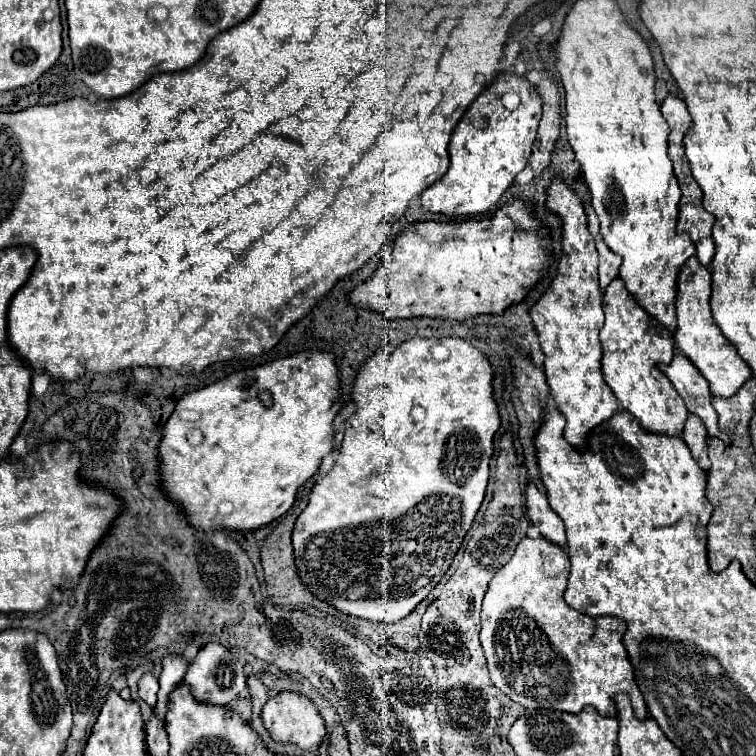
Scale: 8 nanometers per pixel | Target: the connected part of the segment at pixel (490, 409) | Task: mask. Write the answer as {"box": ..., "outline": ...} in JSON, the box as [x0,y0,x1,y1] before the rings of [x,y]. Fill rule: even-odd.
{"box":[293,338,499,622],"outline":[[[411,338],[403,344],[399,344],[389,358],[383,358],[383,350],[375,352],[371,358],[367,358],[359,372],[357,378],[353,382],[353,390],[351,390],[351,400],[355,404],[355,412],[345,420],[345,428],[343,428],[343,442],[339,448],[339,456],[331,468],[331,472],[313,486],[311,494],[309,494],[309,504],[307,508],[299,514],[295,528],[293,528],[293,552],[295,552],[295,566],[297,566],[297,574],[301,578],[301,582],[323,602],[327,602],[329,606],[333,606],[335,610],[339,610],[341,614],[347,616],[357,616],[369,622],[399,622],[401,618],[405,618],[409,612],[413,612],[417,608],[417,604],[439,584],[441,576],[447,572],[447,568],[451,566],[451,560],[455,556],[455,552],[461,546],[461,540],[465,538],[467,530],[471,528],[471,522],[483,502],[485,496],[485,488],[487,488],[487,480],[489,480],[489,458],[493,454],[493,436],[499,428],[499,414],[497,414],[497,404],[493,400],[493,390],[491,390],[491,380],[493,380],[493,370],[489,360],[477,350],[473,348],[469,342],[461,340],[461,338]],[[437,342],[443,344],[445,348],[449,348],[449,358],[443,362],[437,362],[431,358],[429,354],[429,346]],[[413,408],[423,408],[423,416],[421,420],[415,420],[411,416]],[[369,570],[391,570],[391,582],[383,584],[383,582],[371,582],[369,578]]]}

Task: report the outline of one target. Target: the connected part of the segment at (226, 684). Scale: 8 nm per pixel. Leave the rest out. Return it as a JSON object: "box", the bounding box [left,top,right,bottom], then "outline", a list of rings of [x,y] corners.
{"box":[183,644,247,706],"outline":[[[207,644],[199,650],[197,658],[189,664],[183,682],[191,688],[191,694],[195,696],[195,700],[207,702],[207,704],[219,704],[225,706],[231,700],[239,698],[239,694],[247,688],[247,676],[243,666],[239,664],[237,656],[233,656],[231,650],[227,650],[221,644]]]}

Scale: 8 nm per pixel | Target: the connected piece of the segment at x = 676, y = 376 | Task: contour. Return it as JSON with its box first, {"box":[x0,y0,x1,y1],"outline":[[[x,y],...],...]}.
{"box":[663,354,721,436],"outline":[[[675,354],[671,364],[663,366],[663,372],[675,386],[677,394],[683,398],[687,410],[703,420],[707,434],[721,436],[715,410],[711,408],[711,392],[707,388],[707,380],[699,376],[699,370],[691,364],[691,360],[687,360],[683,354]]]}

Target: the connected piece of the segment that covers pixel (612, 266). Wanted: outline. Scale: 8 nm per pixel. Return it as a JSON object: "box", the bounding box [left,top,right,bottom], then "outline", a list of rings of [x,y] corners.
{"box":[595,236,621,290],"outline":[[[603,236],[595,238],[597,244],[597,252],[599,252],[599,286],[601,290],[605,290],[605,286],[619,276],[619,266],[621,266],[621,258],[609,250],[609,246],[605,244]]]}

